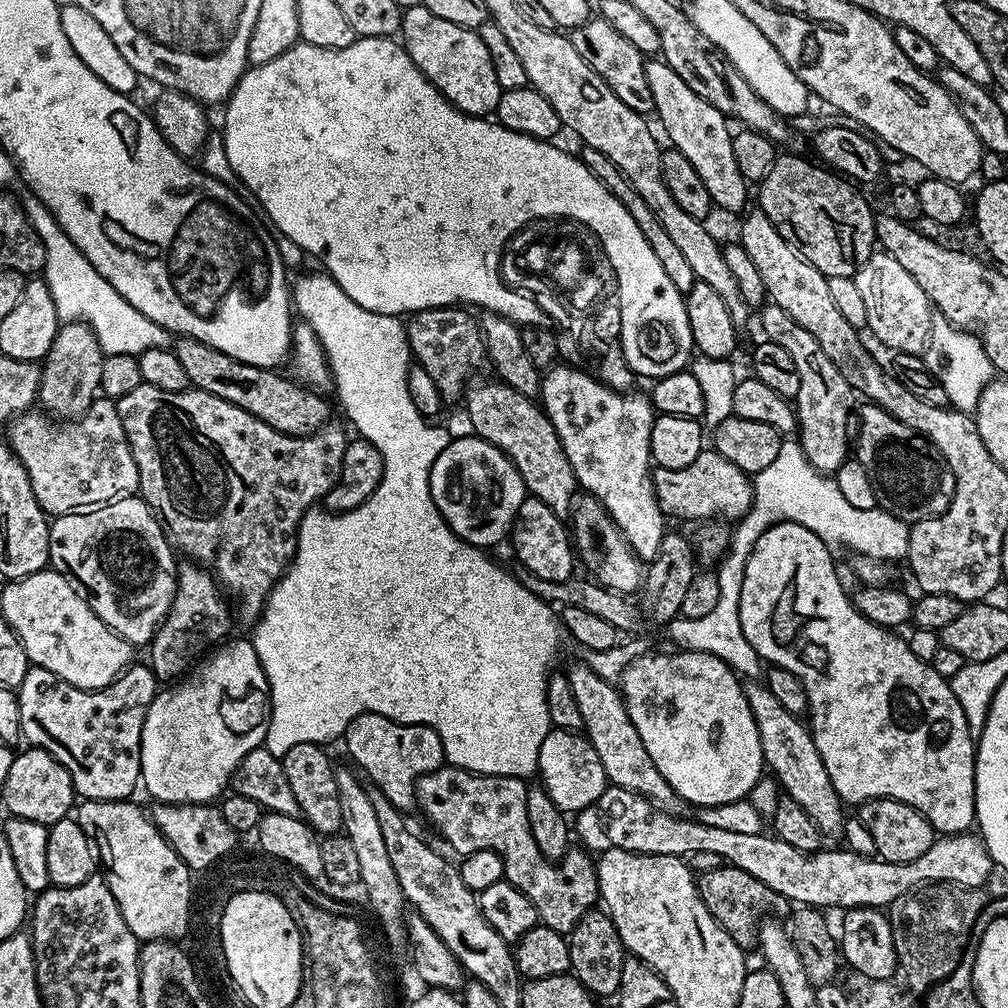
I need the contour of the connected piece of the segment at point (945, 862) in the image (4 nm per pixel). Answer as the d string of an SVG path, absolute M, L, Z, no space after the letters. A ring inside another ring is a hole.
M615 786L605 787L602 793L590 806L586 806L574 816L574 836L581 840L583 847L589 853L599 854L606 850L626 850L637 852L643 856L679 856L687 858L694 851L710 851L721 856L724 862L738 870L746 870L758 882L770 886L785 900L796 906L809 908L878 908L887 909L894 902L894 898L902 898L902 894L920 887L921 884L957 884L963 888L984 888L987 880L994 873L992 856L988 853L988 847L976 834L944 834L941 835L922 858L914 858L914 862L886 862L875 855L861 856L858 852L841 850L841 852L803 852L794 850L790 842L781 840L775 834L765 834L763 831L754 834L734 833L731 830L719 829L715 826L702 825L696 820L690 820L687 816L671 816L656 807L651 800L631 792L625 788Z

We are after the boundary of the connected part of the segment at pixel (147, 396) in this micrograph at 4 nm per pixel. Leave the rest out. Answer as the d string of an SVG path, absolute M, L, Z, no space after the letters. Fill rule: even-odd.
M141 382L134 390L130 390L130 394L119 397L115 401L115 405L122 418L128 445L132 447L132 457L138 466L139 495L146 501L148 507L158 514L159 519L166 525L167 531L173 537L176 535L178 539L184 540L181 542L180 548L188 555L185 557L189 561L207 568L216 577L219 587L225 593L233 592L236 595L236 600L240 605L237 608L235 605L235 615L237 617L240 615L248 626L255 625L256 621L260 619L264 602L272 592L272 587L279 582L280 577L288 571L288 566L292 563L292 555L296 553L296 531L300 528L302 518L315 505L312 503L315 500L316 503L323 501L324 495L332 489L334 482L338 482L338 474L342 474L342 454L346 454L349 437L344 436L342 429L332 428L333 426L325 426L320 431L312 433L311 436L287 436L285 432L279 432L266 426L266 422L254 418L254 414L250 414L214 394L191 386L182 392L167 392Z

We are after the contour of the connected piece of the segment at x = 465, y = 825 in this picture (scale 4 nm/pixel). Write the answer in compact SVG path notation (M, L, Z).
M441 766L416 781L416 802L419 811L428 815L429 822L444 835L445 842L454 851L460 852L461 857L470 855L474 850L491 848L498 853L504 863L504 879L534 902L539 923L555 932L570 934L580 919L597 907L600 887L596 885L596 865L593 857L584 850L569 850L559 862L544 857L534 843L534 834L530 834L525 791L525 781L518 776L483 776L480 772L467 772L465 768Z

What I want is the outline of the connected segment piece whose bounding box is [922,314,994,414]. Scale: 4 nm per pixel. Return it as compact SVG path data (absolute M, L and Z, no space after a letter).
M936 314L932 317L928 346L922 355L930 374L934 374L938 382L942 382L948 404L960 412L975 413L982 390L994 378L992 363L990 358L986 358L986 350L980 337L965 332L963 328L955 328L945 316Z

